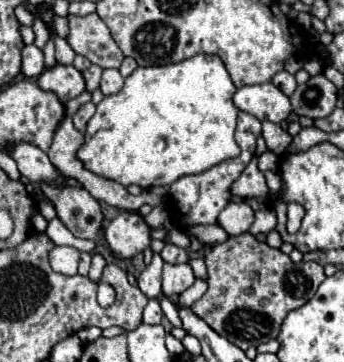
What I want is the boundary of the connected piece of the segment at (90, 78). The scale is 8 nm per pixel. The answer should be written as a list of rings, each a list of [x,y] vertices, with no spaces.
[[[91,66],[89,70],[81,72],[81,74],[83,74],[83,78],[85,78],[85,90],[87,90],[87,92],[93,92],[93,90],[97,90],[97,88],[99,88],[101,72],[103,72],[103,70],[101,70],[99,66]]]

